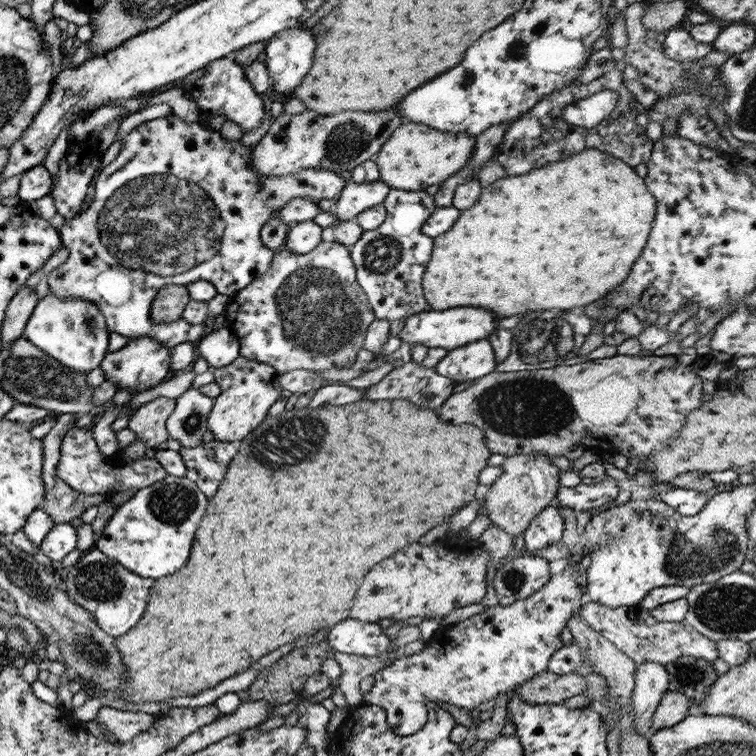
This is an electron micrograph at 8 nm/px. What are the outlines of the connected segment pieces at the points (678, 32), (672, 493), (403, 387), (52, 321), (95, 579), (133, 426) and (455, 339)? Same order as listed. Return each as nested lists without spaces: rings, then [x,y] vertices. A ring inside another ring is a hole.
[[[679,27],[666,32],[666,40],[662,45],[664,55],[669,59],[680,61],[683,64],[690,64],[706,54],[714,52],[714,44],[697,42],[685,29]]]
[[[658,482],[651,488],[651,494],[659,496],[673,511],[681,516],[693,516],[701,512],[708,504],[706,493],[693,489],[684,489],[674,486],[672,482]]]
[[[410,361],[396,367],[379,384],[364,389],[362,400],[406,398],[416,406],[438,408],[453,394],[455,384],[439,376],[434,367],[426,368],[421,362]]]
[[[48,294],[37,300],[32,316],[28,318],[24,335],[40,350],[57,360],[62,366],[68,366],[75,372],[88,375],[100,366],[108,353],[110,331],[106,326],[105,316],[96,304],[88,300],[66,298],[60,300],[56,294]]]
[[[93,547],[64,572],[62,584],[72,600],[92,613],[100,629],[110,636],[119,637],[132,630],[142,618],[154,579],[133,573]]]
[[[158,397],[142,407],[139,418],[132,418],[128,428],[145,443],[146,449],[165,449],[169,439],[167,421],[175,410],[175,400]]]
[[[472,306],[456,307],[448,310],[428,310],[418,314],[412,314],[405,320],[405,326],[399,333],[402,341],[410,344],[422,343],[428,348],[445,348],[447,351],[460,348],[476,340],[488,339],[496,332],[496,324],[500,322],[498,316],[494,316],[490,310],[472,308]]]

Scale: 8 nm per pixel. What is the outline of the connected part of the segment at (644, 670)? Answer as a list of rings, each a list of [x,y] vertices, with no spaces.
[[[646,662],[635,672],[636,688],[632,692],[634,728],[649,737],[652,732],[652,717],[664,692],[669,690],[668,671],[664,665]]]

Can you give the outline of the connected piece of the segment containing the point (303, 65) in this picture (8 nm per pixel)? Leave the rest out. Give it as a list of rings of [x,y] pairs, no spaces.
[[[298,25],[272,36],[264,50],[264,64],[273,79],[273,90],[280,94],[293,92],[312,66],[316,38],[310,28]]]

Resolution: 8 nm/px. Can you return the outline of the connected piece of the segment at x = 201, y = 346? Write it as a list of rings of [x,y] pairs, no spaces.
[[[223,327],[202,336],[195,343],[195,354],[208,361],[210,366],[218,369],[228,366],[240,356],[240,341],[232,330]]]

